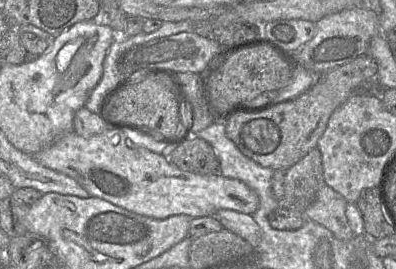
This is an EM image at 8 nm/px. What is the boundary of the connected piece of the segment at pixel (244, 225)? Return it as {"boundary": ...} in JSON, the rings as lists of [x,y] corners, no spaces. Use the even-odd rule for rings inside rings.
{"boundary":[[[220,209],[215,211],[212,216],[220,222],[223,228],[243,238],[254,249],[259,247],[263,238],[263,232],[250,214]]]}

